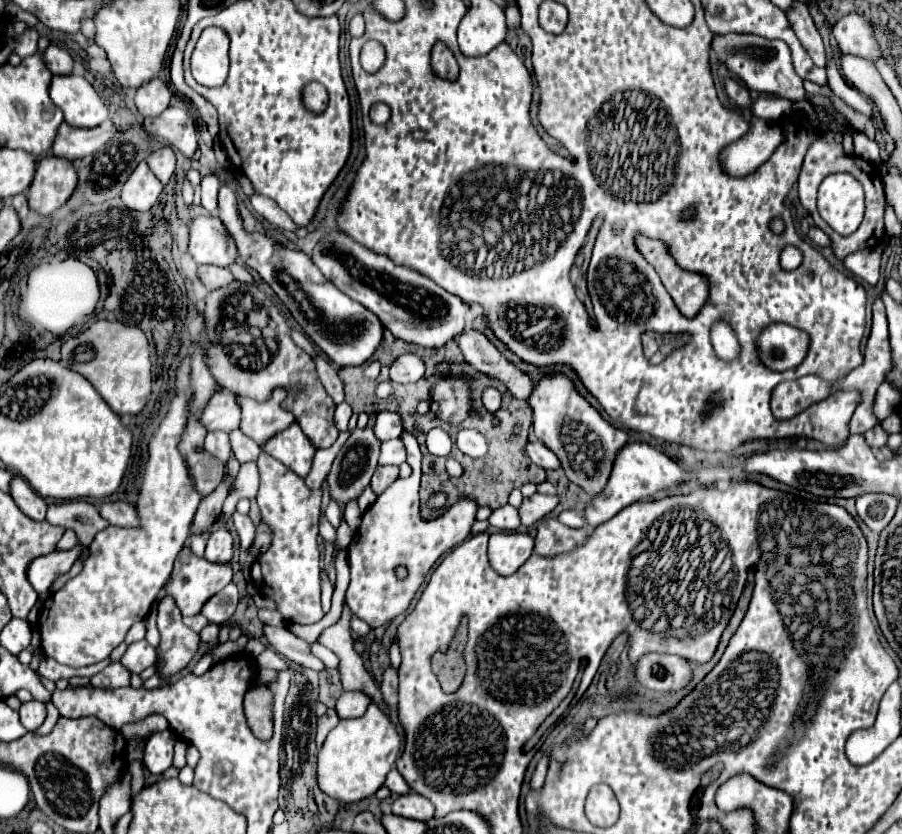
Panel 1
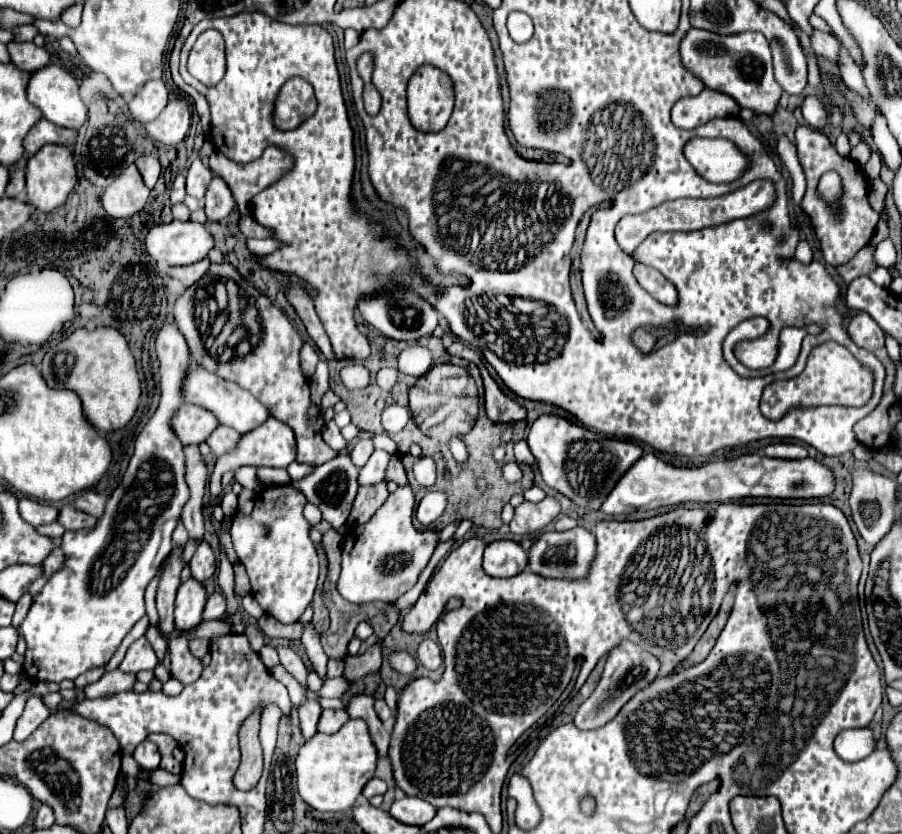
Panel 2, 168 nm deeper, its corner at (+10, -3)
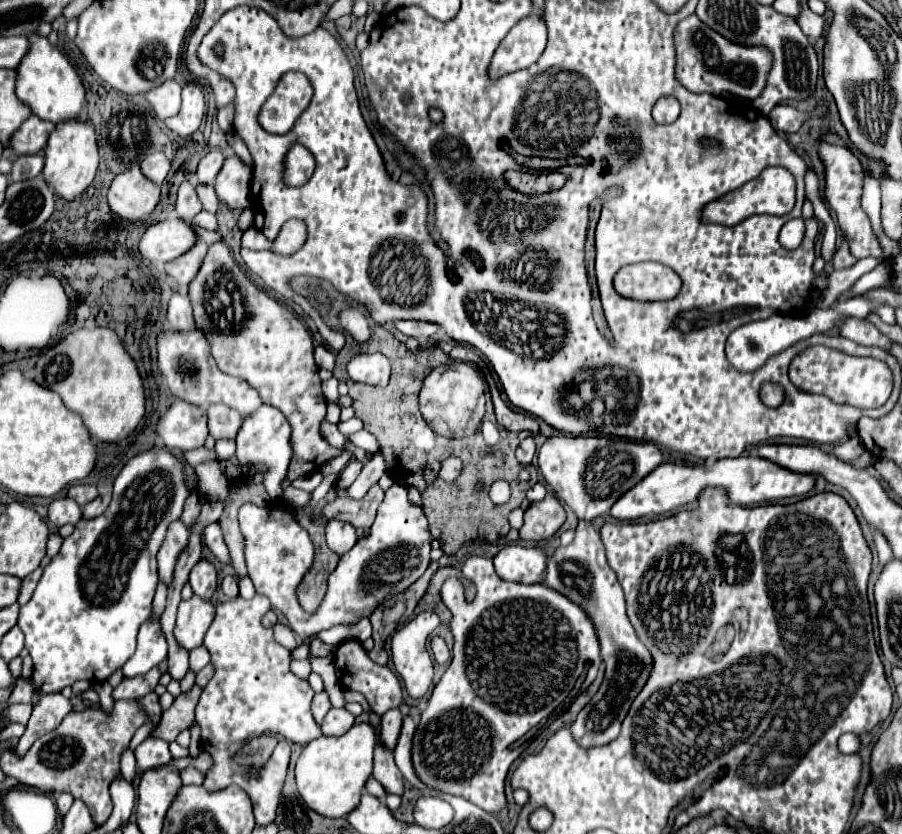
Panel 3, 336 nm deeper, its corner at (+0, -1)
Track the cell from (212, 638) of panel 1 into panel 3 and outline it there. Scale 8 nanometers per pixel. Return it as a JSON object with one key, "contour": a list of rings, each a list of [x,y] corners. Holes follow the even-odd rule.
{"contour":[[[198,647],[190,653],[190,671],[198,673],[202,667],[206,667],[210,663],[210,655],[206,647]]]}

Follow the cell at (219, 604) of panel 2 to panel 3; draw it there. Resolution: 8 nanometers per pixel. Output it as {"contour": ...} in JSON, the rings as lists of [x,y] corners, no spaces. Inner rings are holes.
{"contour":[[[226,575],[222,579],[222,591],[224,591],[226,597],[236,597],[238,595],[238,583],[236,583],[234,575]]]}

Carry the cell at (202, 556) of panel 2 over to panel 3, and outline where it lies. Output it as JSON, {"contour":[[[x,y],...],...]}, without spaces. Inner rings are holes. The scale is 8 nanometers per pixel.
{"contour":[[[200,559],[196,563],[196,567],[192,569],[188,583],[190,583],[194,595],[198,595],[198,597],[202,597],[202,599],[208,601],[208,599],[212,599],[212,595],[216,591],[216,585],[218,585],[216,569],[206,559]]]}

